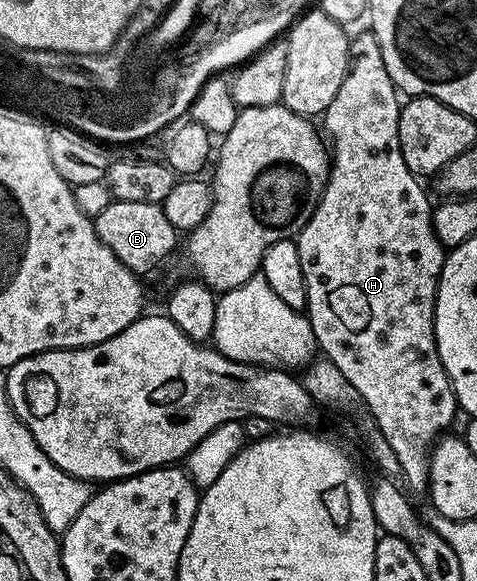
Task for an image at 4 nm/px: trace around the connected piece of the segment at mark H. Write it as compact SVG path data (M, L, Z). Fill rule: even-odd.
M372 29L363 32L362 35L349 39L349 71L343 76L343 85L340 86L335 100L324 112L323 134L331 147L331 161L329 163L329 175L325 181L325 187L321 192L321 199L317 201L315 212L311 220L307 220L305 227L296 236L299 254L299 263L302 264L303 280L306 282L306 307L307 317L313 329L313 341L316 349L324 357L328 358L347 381L359 392L364 409L375 420L379 432L383 432L387 444L391 444L396 459L399 460L401 469L400 481L404 489L410 495L424 495L429 488L429 456L433 453L434 445L438 438L446 433L445 430L453 422L453 417L459 414L457 397L453 391L451 380L443 368L443 360L439 356L437 337L435 336L435 304L437 303L437 285L441 269L445 263L446 247L441 245L437 234L433 230L433 206L421 187L422 179L407 168L407 160L403 160L403 152L399 148L399 116L401 115L402 103L397 102L399 91L393 85L391 76L387 72L387 64L383 64L383 48L379 48L379 40L373 35Z

